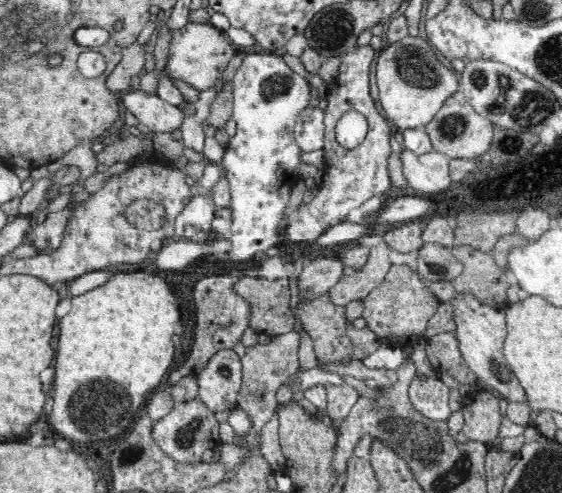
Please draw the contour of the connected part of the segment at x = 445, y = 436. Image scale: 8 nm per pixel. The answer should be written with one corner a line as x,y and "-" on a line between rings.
406,366
397,370
398,379
390,385
378,383
378,395
376,400
370,400
368,395
357,397
352,411
345,418
342,429
336,433
336,447
332,451
332,467
334,473
343,474
346,470
347,459
353,454
356,444
365,435
370,436
370,443
381,441
389,445
405,463
414,465
412,471
420,471
426,467
438,467
438,451
484,451
484,445
478,441
466,441
466,443
454,443
454,437
450,435
450,429
444,421
436,421
422,416
408,401
408,383
412,378

